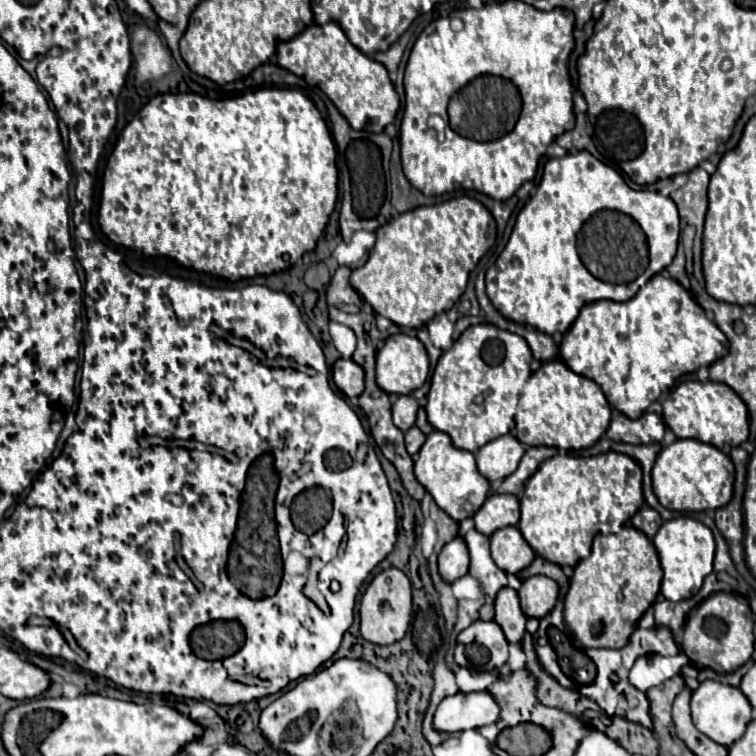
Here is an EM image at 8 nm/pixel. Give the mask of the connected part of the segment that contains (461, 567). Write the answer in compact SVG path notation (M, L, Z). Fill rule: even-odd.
M458 532L454 536L452 542L444 544L442 552L438 554L438 568L442 578L452 584L456 578L464 576L468 572L468 550L466 550L466 542L462 542L462 534Z

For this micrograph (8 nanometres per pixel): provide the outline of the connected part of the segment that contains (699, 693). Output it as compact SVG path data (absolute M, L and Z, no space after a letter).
M704 680L698 686L698 690L692 692L690 710L692 710L694 726L702 734L706 734L708 738L712 738L714 742L718 742L722 746L734 744L744 734L746 724L752 720L752 706L748 702L748 698L742 694L742 690L734 688L730 684L720 684L716 680Z

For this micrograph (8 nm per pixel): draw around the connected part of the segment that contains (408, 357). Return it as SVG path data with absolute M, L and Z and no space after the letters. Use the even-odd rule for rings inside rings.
M402 332L392 334L378 350L376 358L380 358L376 360L376 382L388 394L412 394L426 382L430 372L430 360L424 344L416 336L408 336Z

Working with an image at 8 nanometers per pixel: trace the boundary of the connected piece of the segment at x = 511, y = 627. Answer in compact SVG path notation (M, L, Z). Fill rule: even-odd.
M502 588L496 596L496 618L510 644L520 644L526 634L526 616L522 614L518 594L512 588Z

